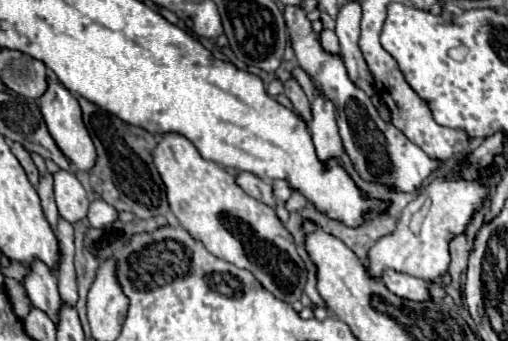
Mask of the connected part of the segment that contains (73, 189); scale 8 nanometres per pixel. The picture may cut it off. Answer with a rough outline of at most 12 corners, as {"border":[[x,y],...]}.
{"border":[[72,172],[54,174],[60,218],[76,224],[86,218],[90,200]]}

